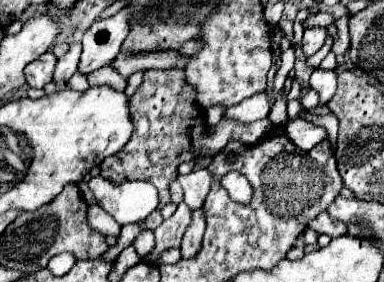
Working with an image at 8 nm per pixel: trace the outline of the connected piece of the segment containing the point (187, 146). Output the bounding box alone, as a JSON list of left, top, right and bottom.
[100,69,272,203]

